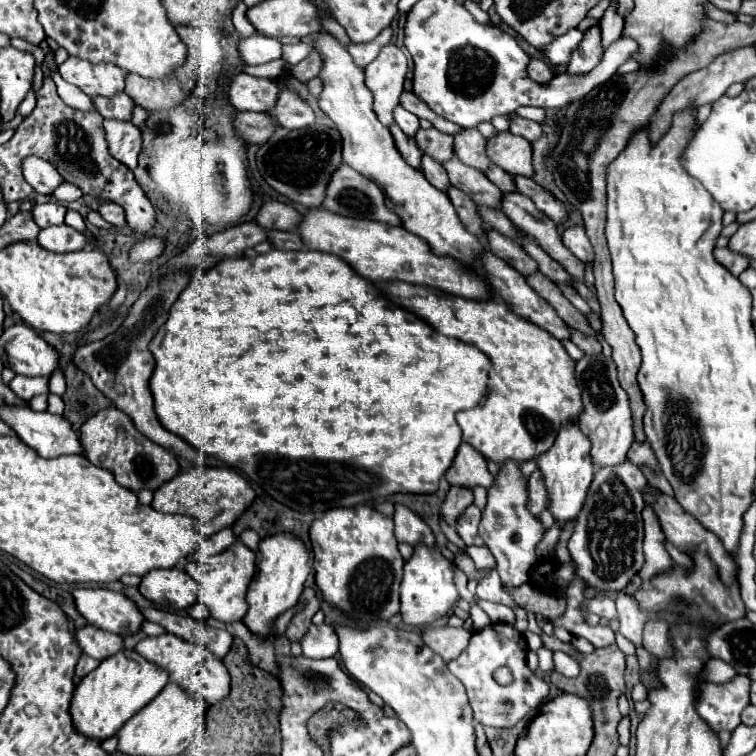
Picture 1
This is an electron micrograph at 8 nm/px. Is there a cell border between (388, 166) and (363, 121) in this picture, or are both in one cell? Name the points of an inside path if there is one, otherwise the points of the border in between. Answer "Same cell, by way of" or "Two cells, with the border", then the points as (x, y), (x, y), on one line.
Same cell, by way of (371, 147)

